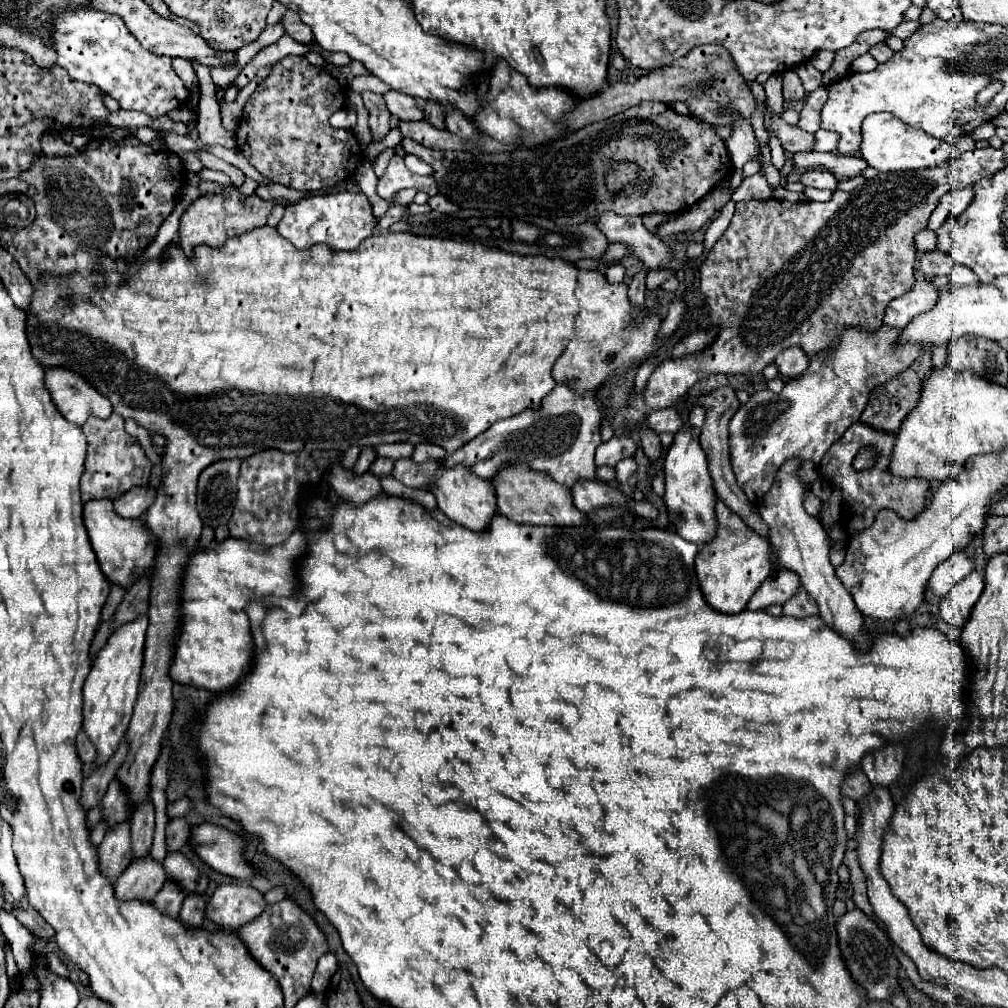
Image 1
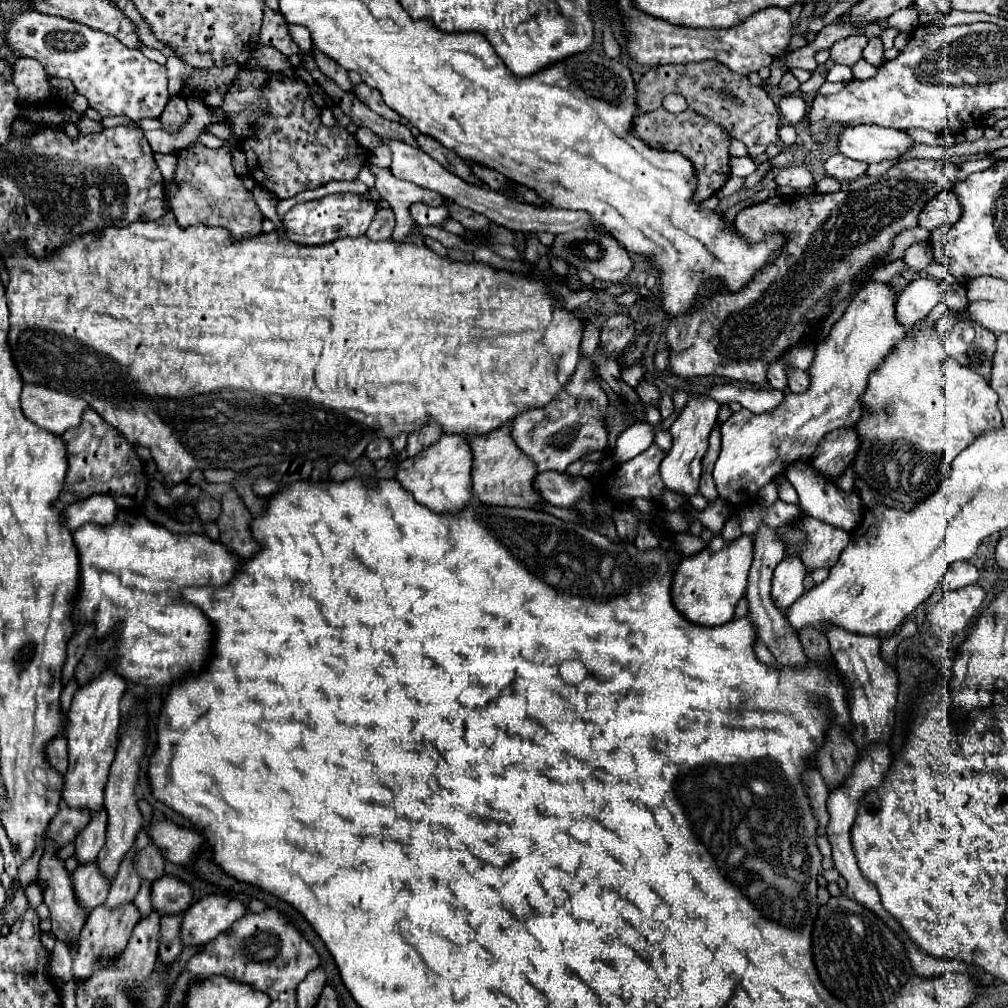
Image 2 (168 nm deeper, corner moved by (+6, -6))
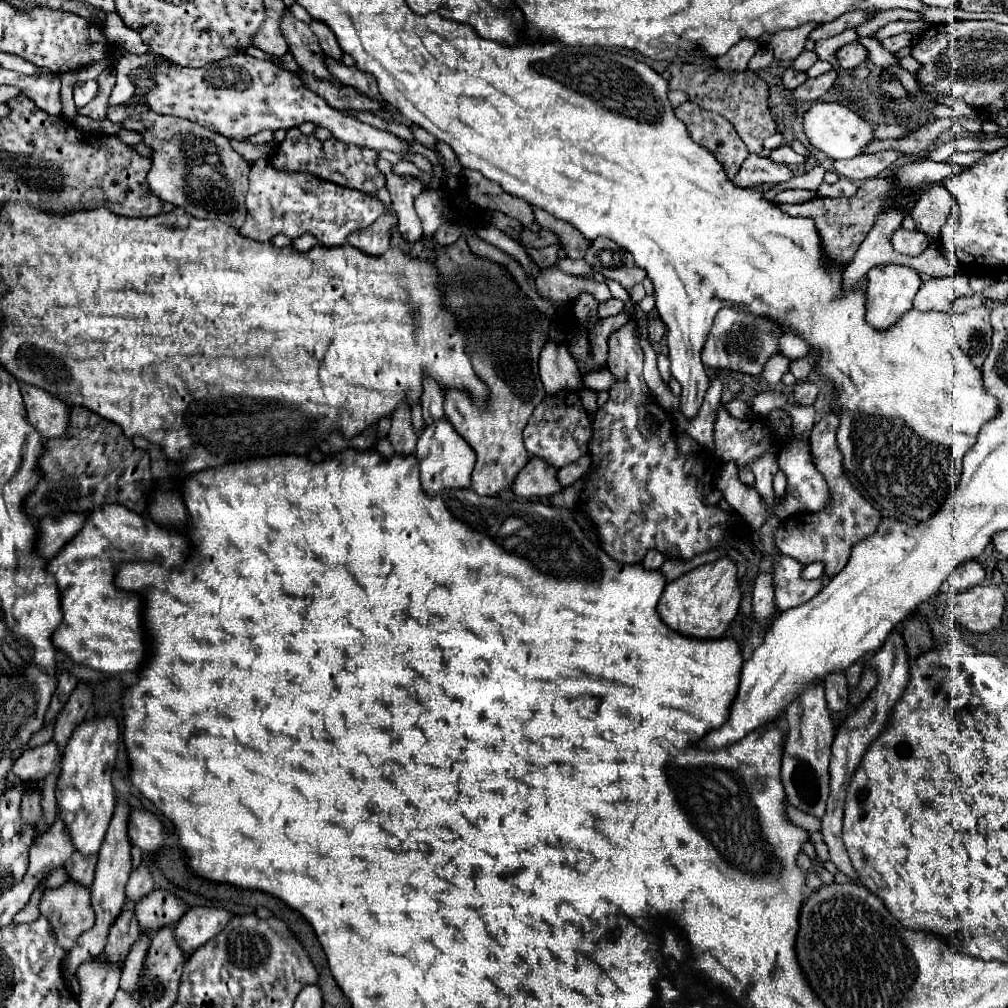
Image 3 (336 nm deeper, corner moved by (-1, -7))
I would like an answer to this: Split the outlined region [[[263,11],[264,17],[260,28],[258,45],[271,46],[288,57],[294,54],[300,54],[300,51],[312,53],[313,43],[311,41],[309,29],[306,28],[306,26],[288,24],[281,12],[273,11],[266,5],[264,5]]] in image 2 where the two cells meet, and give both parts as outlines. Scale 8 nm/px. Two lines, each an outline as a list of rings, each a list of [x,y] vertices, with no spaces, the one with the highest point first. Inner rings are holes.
[[[264,5],[264,17],[260,28],[258,45],[271,46],[285,56],[300,54],[300,49],[289,35],[288,22],[281,12]]]
[[[288,24],[288,29],[291,39],[299,46],[300,51],[311,54],[313,43],[311,41],[309,29],[306,28],[306,26],[296,24]]]

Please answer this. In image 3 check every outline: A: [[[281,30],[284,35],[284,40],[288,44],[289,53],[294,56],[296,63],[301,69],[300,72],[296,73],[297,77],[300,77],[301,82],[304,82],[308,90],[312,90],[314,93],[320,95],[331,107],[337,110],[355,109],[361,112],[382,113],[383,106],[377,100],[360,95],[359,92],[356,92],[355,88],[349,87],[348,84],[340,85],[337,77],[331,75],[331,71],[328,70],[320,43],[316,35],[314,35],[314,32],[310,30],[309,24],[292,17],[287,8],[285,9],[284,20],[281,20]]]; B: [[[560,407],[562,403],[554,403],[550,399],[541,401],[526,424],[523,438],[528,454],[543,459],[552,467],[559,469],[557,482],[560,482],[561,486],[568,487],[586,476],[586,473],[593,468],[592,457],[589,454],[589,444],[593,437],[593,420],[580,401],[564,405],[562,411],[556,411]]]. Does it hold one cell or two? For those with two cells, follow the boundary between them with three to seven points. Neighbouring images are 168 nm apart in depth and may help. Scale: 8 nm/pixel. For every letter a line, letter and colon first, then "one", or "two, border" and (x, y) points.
A: two, border (300, 70), (321, 79), (329, 79), (339, 85)
B: two, border (589, 454), (584, 454), (559, 470)

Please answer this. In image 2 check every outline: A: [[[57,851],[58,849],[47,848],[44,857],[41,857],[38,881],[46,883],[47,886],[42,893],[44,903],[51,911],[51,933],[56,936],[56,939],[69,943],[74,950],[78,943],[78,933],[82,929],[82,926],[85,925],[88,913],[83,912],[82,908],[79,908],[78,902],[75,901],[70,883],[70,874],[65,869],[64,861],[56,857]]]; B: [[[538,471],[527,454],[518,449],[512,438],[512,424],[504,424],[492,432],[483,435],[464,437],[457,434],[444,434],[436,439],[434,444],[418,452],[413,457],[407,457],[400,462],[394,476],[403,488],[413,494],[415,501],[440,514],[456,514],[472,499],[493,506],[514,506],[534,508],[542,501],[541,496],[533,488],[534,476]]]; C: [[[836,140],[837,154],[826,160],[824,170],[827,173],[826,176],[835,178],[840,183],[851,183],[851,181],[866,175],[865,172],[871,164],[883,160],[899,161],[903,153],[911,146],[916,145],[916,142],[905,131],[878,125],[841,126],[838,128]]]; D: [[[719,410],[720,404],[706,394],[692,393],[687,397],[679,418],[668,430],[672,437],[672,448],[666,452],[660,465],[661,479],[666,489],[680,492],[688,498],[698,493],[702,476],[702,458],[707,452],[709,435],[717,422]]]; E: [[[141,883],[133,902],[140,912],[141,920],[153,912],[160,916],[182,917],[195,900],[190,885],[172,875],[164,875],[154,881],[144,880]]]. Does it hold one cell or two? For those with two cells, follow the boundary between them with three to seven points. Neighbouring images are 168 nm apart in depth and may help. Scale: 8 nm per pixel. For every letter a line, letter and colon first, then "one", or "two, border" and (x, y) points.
A: one
B: two, border (466, 437), (465, 439), (471, 450), (470, 479), (472, 496), (474, 498)
C: two, border (837, 154), (840, 153), (843, 156), (862, 160), (870, 164)
D: one
E: two, border (153, 881), (150, 884), (150, 901), (154, 911)

